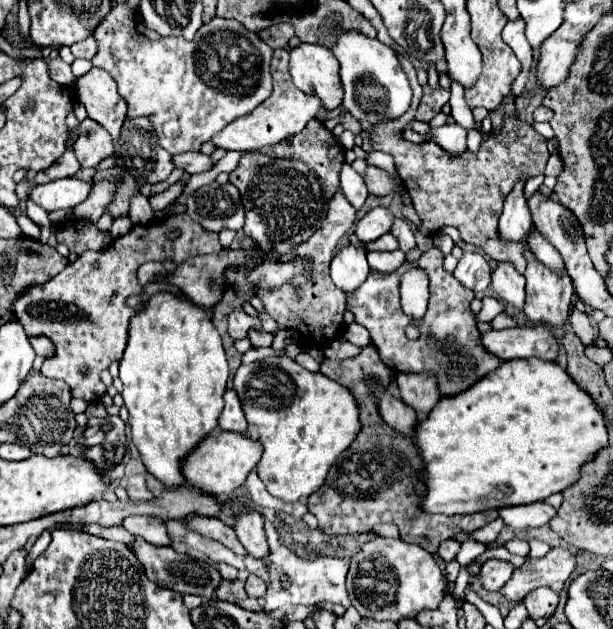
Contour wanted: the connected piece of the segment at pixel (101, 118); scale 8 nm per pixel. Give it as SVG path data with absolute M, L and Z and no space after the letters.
M92 67L76 79L76 97L86 107L88 117L98 121L118 143L120 127L126 119L126 101L116 91L116 81L102 69Z

